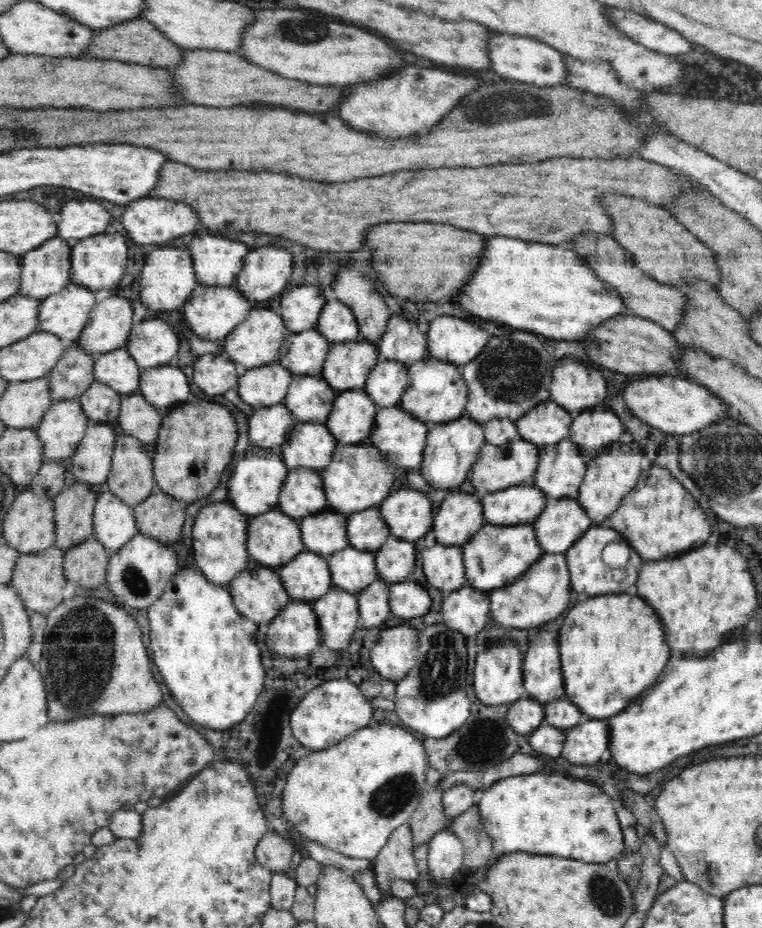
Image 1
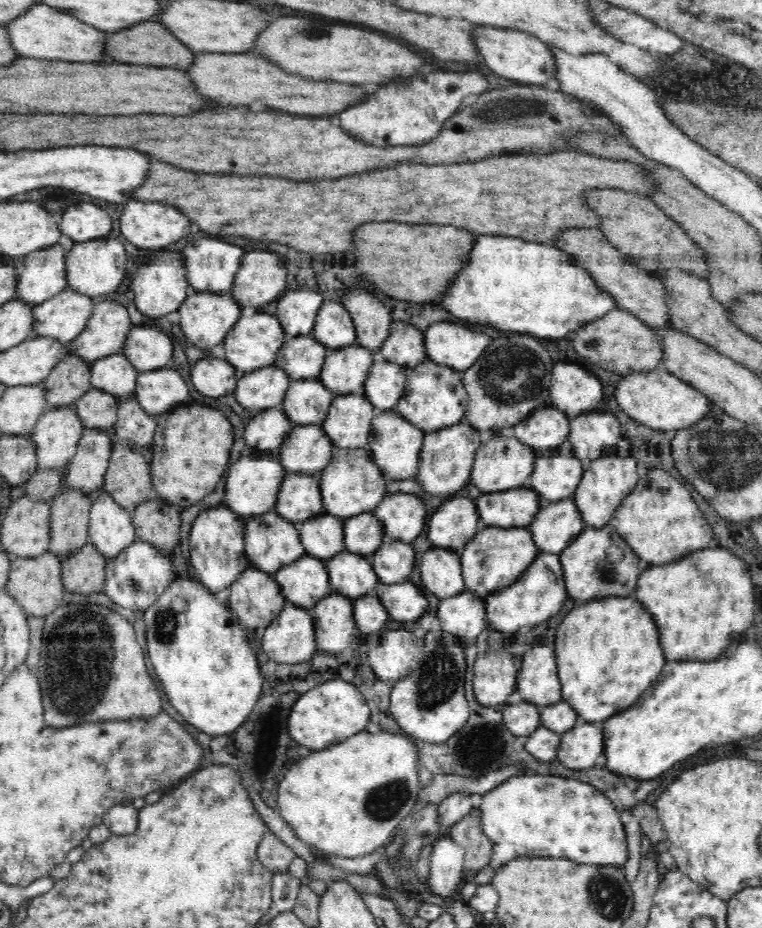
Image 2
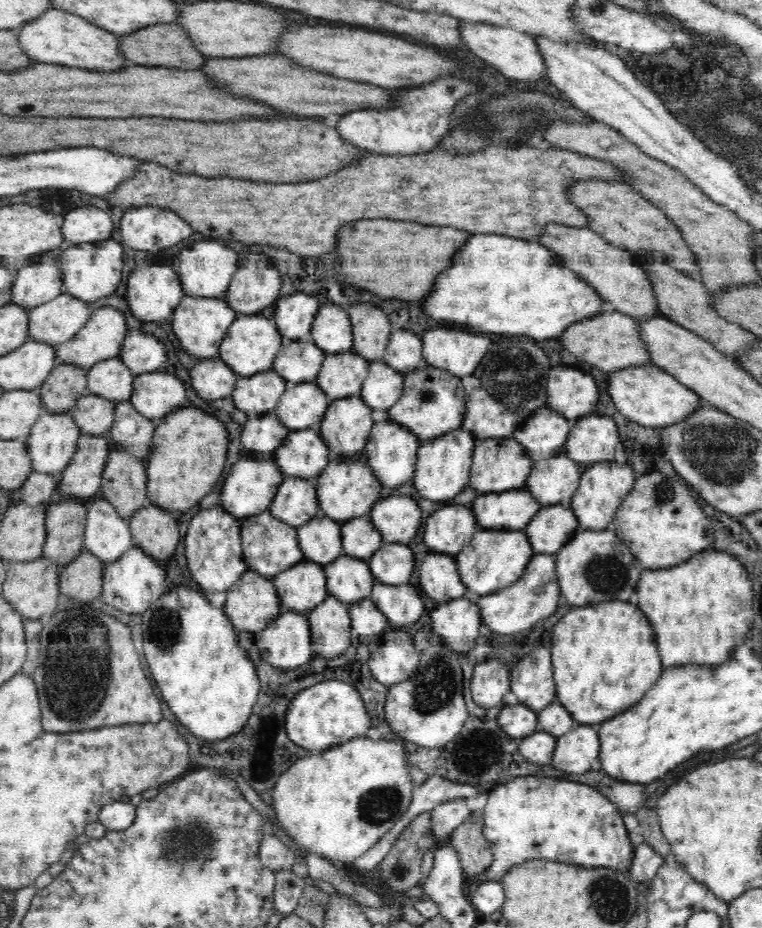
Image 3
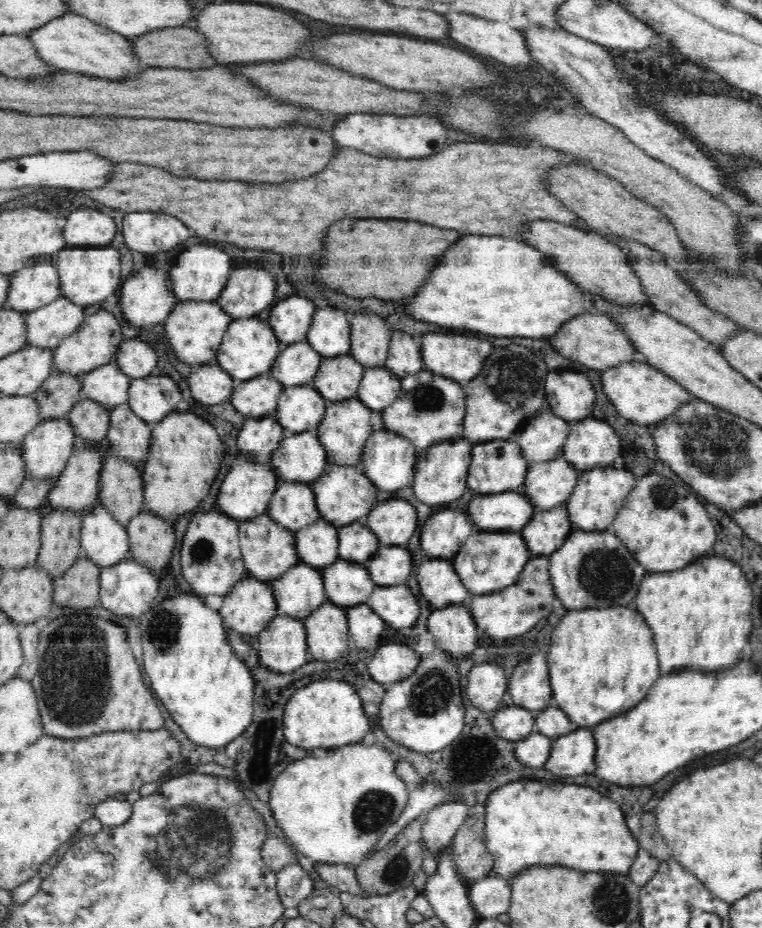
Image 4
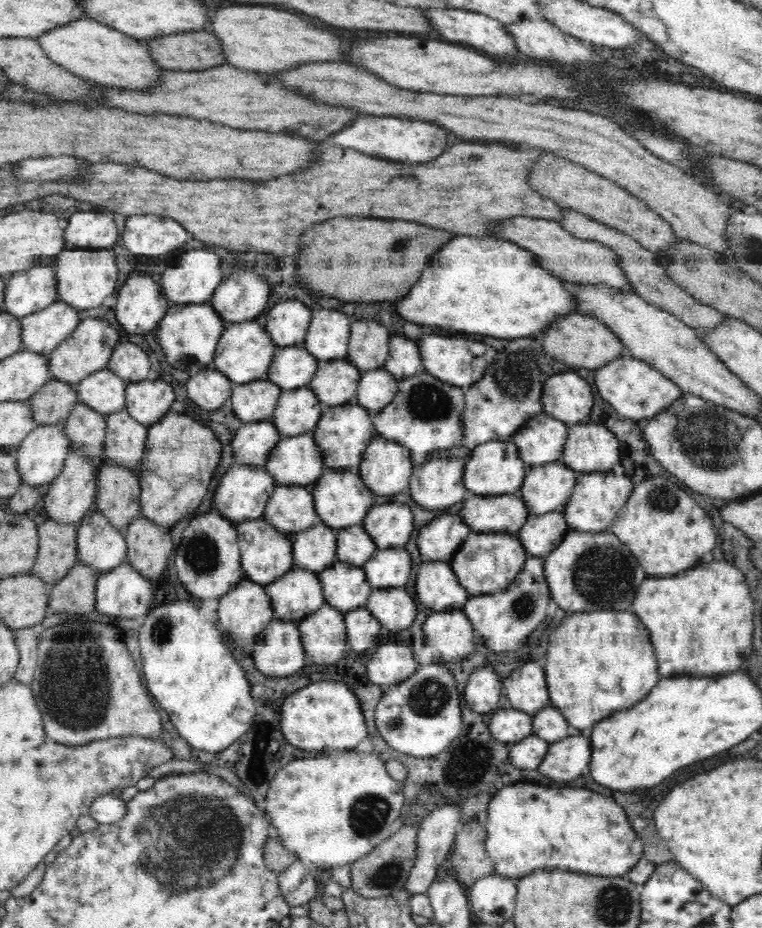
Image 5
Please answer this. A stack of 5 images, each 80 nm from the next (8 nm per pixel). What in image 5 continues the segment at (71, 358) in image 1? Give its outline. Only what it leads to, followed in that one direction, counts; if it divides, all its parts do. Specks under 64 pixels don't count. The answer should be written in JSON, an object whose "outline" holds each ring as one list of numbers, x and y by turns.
{"outline":[[50,379,28,400,37,426,54,426,63,423,79,403,75,385]]}

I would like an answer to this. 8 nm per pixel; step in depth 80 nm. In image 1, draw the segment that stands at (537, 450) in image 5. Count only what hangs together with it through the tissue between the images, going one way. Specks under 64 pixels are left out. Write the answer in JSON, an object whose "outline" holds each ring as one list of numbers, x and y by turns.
{"outline":[[550,400,531,409,515,422,519,438,543,447,569,436,573,419,564,407]]}

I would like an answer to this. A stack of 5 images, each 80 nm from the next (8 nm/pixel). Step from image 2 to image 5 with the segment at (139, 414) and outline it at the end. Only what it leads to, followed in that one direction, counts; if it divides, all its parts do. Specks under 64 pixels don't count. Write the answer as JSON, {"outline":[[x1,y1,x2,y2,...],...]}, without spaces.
{"outline":[[126,407,112,412,105,420,107,427,102,462,136,468,144,456,149,427,130,416]]}

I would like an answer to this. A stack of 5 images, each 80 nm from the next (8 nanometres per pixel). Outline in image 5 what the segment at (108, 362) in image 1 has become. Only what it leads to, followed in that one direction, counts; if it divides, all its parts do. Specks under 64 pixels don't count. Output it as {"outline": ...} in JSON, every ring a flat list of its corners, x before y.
{"outline":[[108,368,92,372,75,385,79,402,104,416,125,407,126,387,127,382]]}

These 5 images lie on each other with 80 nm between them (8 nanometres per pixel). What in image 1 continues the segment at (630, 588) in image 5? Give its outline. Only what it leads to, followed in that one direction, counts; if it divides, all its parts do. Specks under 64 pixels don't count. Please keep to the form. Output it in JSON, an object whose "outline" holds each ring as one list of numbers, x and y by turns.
{"outline":[[594,524,588,528,584,534,566,550,566,563,568,563,568,571,570,571,570,580,572,580,572,590,576,592,586,592,590,596,596,594,622,594,622,592,630,592,630,588,636,584,638,580,638,572,642,568,642,558,636,554,634,548,630,548,630,562,624,568,610,568,602,561,602,550,611,542,624,542,623,536,613,528,603,527,601,524]]}

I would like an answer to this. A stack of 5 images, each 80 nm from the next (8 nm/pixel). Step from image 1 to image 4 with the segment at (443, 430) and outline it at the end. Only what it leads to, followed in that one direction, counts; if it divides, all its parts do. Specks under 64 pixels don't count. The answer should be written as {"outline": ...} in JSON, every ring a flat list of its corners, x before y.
{"outline":[[466,437,454,439,449,443,435,444,425,448,417,457,417,465,414,469,414,482,412,491,418,500,426,504,446,504,456,498,460,498,466,492,468,470,472,458,473,445]]}

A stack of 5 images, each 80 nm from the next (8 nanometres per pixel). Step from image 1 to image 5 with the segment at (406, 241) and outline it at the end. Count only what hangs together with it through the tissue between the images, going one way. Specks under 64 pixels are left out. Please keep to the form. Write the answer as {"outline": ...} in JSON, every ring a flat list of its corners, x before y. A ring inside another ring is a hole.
{"outline":[[342,216,328,220,322,226,314,226,302,236,298,276,316,296,332,296,340,298,342,302,390,302,410,292,422,270,428,266,432,254,436,254,452,238,454,236,450,232,426,228,422,224,412,224,406,220,370,220,358,216,354,216,352,220],[394,240,414,242,408,242,412,248,404,248,402,254,384,250,384,246,396,246]]}

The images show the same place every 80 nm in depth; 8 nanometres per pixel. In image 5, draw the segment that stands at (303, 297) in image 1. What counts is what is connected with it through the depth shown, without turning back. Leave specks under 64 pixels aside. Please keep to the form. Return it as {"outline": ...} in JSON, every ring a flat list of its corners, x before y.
{"outline":[[286,300,268,312,265,329,279,348,289,345,304,346,314,307,300,300]]}

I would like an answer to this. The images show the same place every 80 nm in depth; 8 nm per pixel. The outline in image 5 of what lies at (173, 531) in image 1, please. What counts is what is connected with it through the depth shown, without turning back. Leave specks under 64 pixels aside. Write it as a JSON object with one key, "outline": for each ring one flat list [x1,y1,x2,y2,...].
{"outline":[[138,517,127,526,124,538,128,545,126,562,134,569,138,569,138,572,148,580,160,577,168,566,168,556,175,550,170,528,158,525,144,517]]}

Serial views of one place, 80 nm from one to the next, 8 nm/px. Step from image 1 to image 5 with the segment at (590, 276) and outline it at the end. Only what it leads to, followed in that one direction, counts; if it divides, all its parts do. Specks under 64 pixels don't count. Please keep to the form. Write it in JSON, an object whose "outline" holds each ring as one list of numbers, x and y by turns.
{"outline":[[458,236,450,244,446,244,434,256,434,260,430,260,430,266,422,272,418,284,414,284,414,288,410,290,410,294,400,304,394,304,394,306,398,308,398,312,400,312,402,318,406,318,410,322,416,322,416,324,440,326,440,328,448,328,448,330,462,330,462,332,470,332,470,334,488,334,488,336,496,336,496,338,522,338,522,336,530,336,530,334,536,334,536,332,546,330,554,320,558,320,558,318,562,318,570,313,575,313,575,309,577,308,577,300,574,299,570,285,554,277,554,273,540,267,536,260,537,258,534,253,508,240,498,239,494,236]]}

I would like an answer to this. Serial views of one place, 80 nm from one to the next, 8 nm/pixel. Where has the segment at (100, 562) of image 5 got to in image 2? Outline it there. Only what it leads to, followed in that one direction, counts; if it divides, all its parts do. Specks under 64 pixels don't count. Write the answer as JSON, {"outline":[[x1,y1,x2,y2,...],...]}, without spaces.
{"outline":[[100,492,91,504,88,540,108,560,118,556,136,540,136,531,132,524,131,512,116,504,116,501,106,492]]}

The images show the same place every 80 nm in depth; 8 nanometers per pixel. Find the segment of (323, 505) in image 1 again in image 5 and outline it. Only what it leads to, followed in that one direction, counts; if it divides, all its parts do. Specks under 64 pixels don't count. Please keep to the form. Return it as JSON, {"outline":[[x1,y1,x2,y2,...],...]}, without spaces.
{"outline":[[276,484,263,516,278,531,290,536,322,523,314,509,314,497,310,487,302,486]]}

